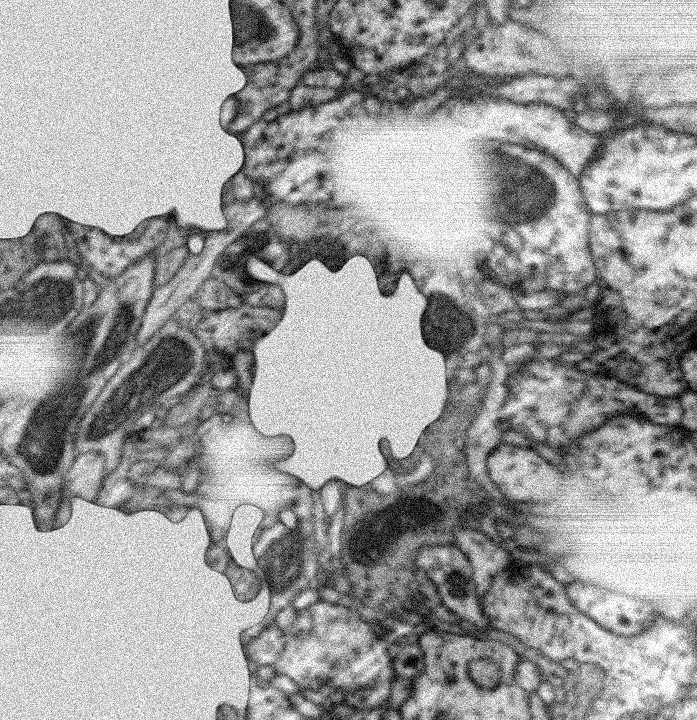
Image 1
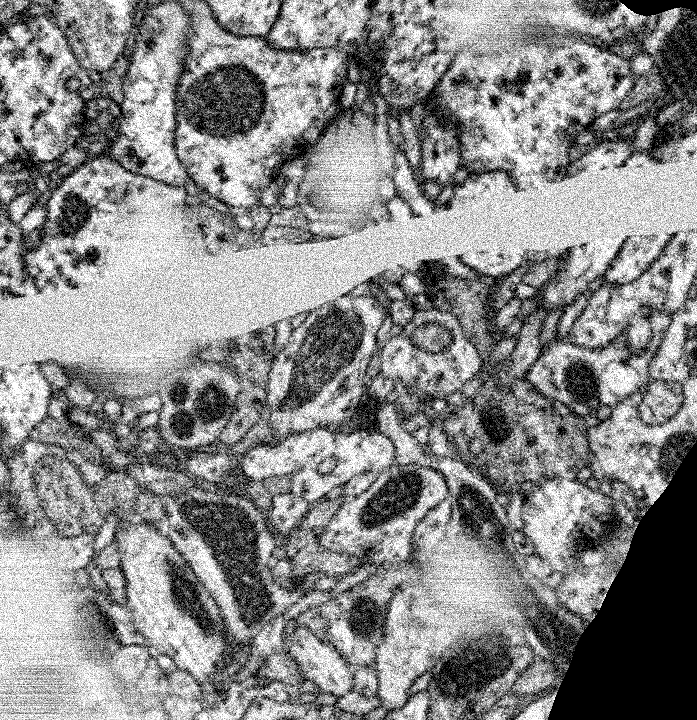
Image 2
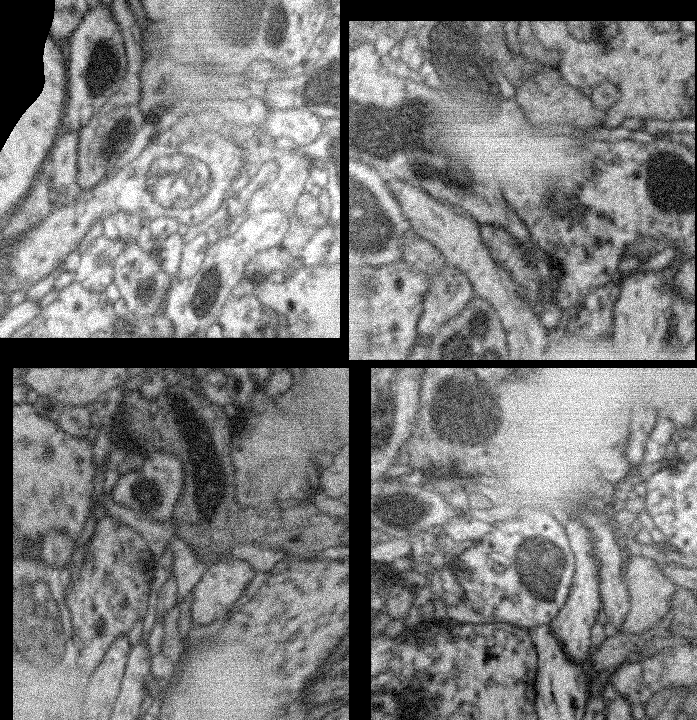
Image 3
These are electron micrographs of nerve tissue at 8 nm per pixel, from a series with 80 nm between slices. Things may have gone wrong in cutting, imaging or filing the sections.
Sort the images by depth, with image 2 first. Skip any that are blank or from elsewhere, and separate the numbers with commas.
2, 1, 3

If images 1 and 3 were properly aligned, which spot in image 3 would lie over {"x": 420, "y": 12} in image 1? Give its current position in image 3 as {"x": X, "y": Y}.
{"x": 695, "y": 523}

